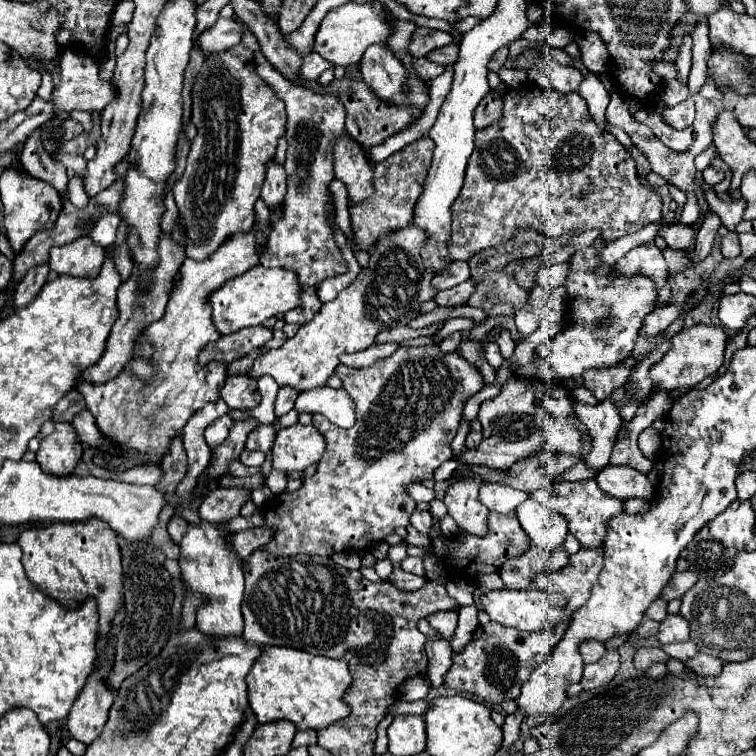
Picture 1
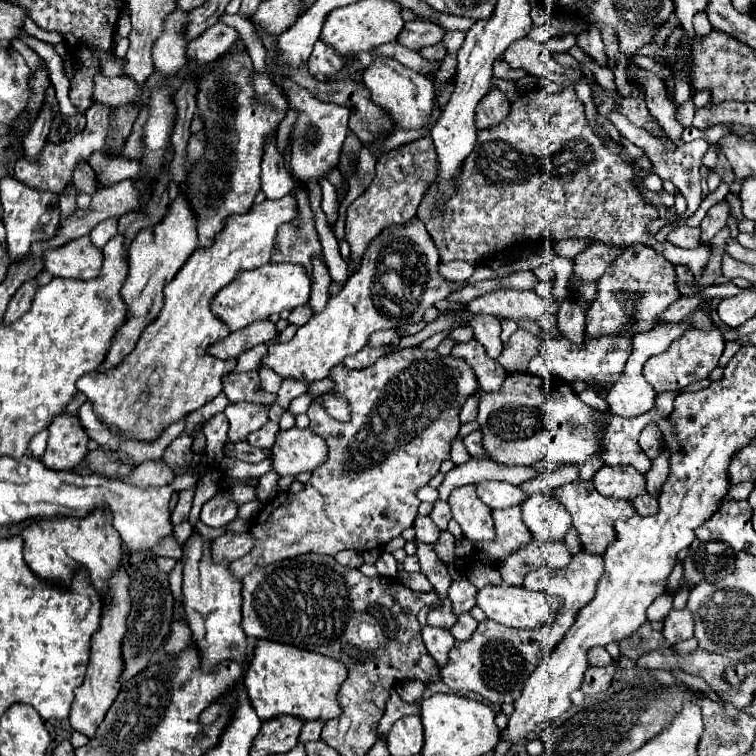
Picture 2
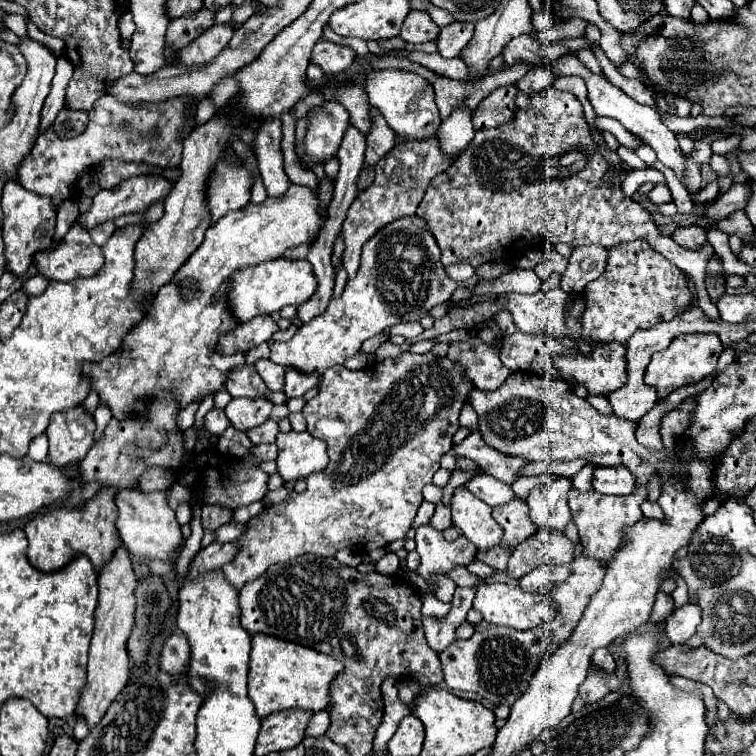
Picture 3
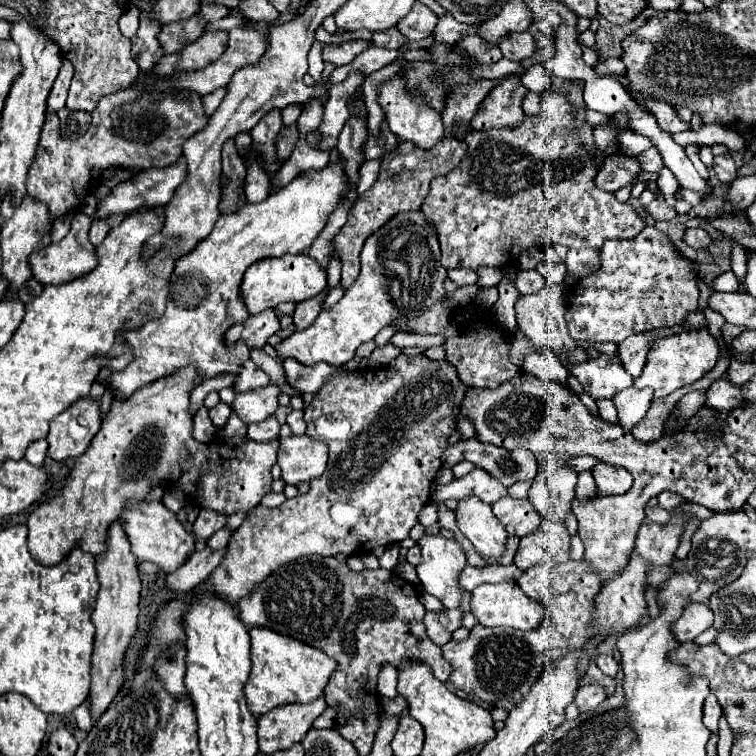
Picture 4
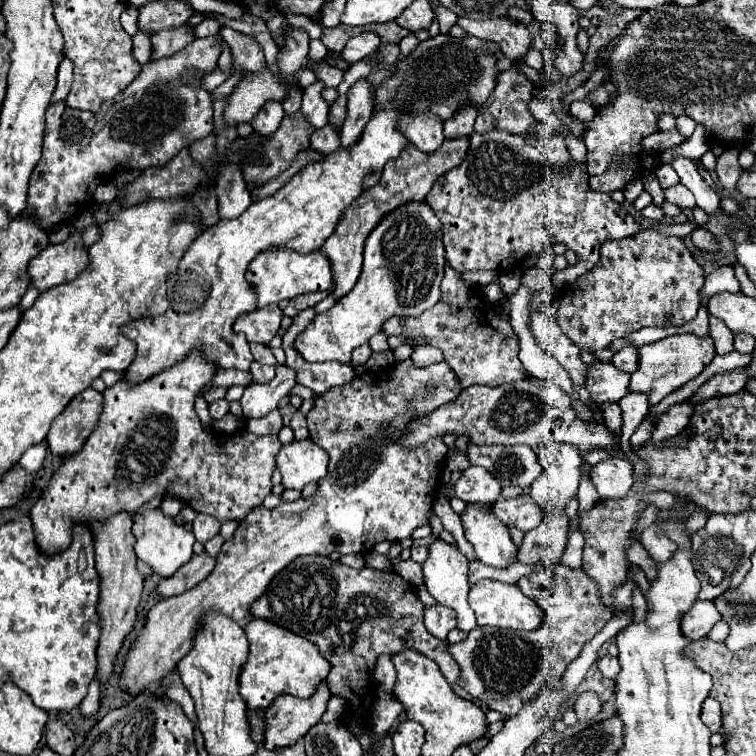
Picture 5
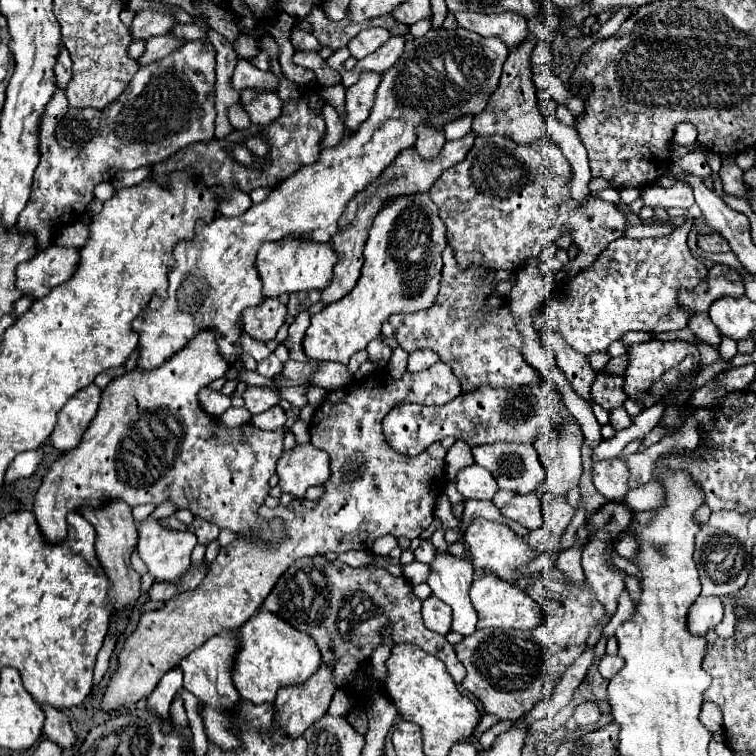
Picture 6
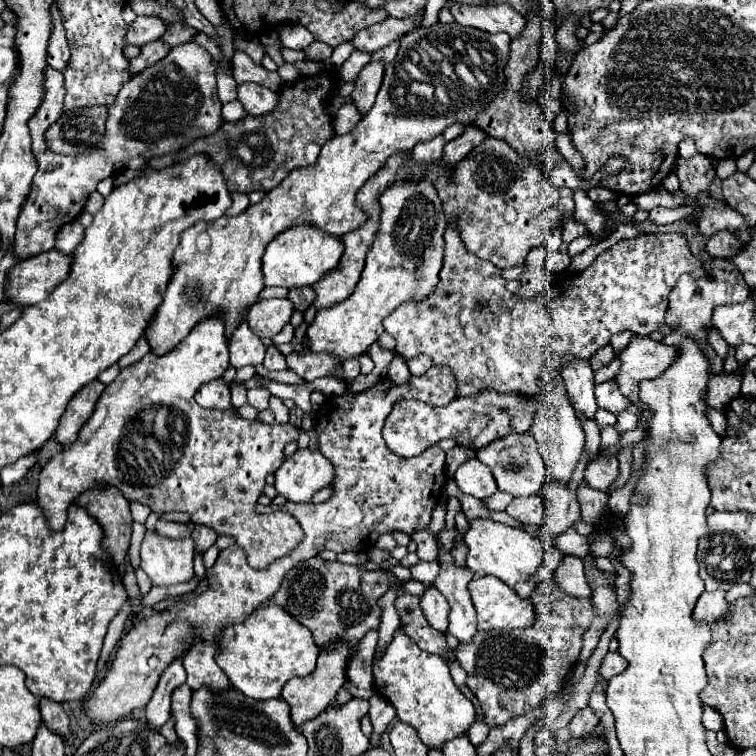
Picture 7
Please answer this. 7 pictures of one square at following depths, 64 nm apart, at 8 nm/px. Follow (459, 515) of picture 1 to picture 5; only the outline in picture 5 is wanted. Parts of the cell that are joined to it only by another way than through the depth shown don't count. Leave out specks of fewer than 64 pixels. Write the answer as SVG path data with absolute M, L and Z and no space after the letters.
M466 504L466 510L462 512L462 524L464 524L464 536L474 546L476 558L482 564L494 566L494 568L506 568L508 564L518 560L518 546L512 542L508 526L500 522L492 512L486 512L480 508L480 504Z

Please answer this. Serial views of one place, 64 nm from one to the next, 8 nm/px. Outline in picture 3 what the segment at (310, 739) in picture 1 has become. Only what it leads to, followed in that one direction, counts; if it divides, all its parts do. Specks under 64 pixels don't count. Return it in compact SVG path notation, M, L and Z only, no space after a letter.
M318 712L314 714L314 718L310 718L310 724L306 728L306 736L316 736L316 734L324 734L330 726L330 714L328 712Z

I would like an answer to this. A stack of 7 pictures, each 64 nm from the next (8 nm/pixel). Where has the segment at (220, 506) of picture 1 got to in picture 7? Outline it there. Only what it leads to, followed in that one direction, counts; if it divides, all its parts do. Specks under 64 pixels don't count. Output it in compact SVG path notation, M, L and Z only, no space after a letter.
M196 526L194 530L192 530L192 538L194 538L194 544L196 544L196 552L200 554L200 552L206 552L214 542L216 542L216 534L212 534L212 530L208 530L208 528L204 528L204 526Z

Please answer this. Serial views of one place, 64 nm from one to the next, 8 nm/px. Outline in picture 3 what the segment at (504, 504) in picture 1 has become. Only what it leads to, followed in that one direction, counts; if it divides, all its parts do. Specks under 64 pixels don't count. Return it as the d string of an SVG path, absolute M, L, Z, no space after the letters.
M484 472L474 474L466 484L462 484L462 488L470 490L474 496L484 500L488 506L498 506L498 504L510 502L514 498L514 492L508 484L492 478L490 474L484 474Z

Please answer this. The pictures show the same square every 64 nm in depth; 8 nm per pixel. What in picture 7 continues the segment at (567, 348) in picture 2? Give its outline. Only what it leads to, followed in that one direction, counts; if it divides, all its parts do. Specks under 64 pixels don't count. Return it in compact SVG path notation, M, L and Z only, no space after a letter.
M612 380L596 386L594 394L596 394L598 406L612 412L612 414L620 414L620 412L628 410L628 406L632 404L626 396L620 394L620 390L616 390L616 382L612 382Z

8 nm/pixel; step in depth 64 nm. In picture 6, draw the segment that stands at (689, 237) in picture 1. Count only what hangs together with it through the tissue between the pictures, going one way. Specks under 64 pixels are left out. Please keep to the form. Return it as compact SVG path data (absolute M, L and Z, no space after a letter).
M706 234L706 236L700 236L698 238L698 246L704 250L704 252L710 252L710 254L718 254L718 252L730 252L730 244L728 240L722 236L722 234Z

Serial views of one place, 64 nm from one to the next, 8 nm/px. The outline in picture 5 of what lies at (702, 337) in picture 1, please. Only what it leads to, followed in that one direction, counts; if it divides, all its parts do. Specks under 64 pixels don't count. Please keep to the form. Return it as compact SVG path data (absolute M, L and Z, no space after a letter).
M676 334L676 336L668 336L664 340L646 344L642 348L638 348L638 368L636 368L636 372L630 374L628 390L640 392L640 394L650 392L648 404L654 406L664 396L678 390L680 386L684 386L688 380L696 378L704 370L704 366L710 364L714 354L716 354L714 342L708 336L700 338L700 336L694 336L694 334Z

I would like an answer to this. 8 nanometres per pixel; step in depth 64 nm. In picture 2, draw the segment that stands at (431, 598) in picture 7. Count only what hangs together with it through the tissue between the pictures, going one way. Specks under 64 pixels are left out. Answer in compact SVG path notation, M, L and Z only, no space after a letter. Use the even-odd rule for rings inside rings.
M452 582L448 596L452 600L452 610L456 616L468 612L476 604L476 586L466 582ZM426 624L422 628L422 638L424 638L424 644L426 644L428 652L438 662L438 666L444 666L444 662L448 660L448 650L456 642L454 636L452 636L452 632L446 630L446 628L434 628L434 626Z

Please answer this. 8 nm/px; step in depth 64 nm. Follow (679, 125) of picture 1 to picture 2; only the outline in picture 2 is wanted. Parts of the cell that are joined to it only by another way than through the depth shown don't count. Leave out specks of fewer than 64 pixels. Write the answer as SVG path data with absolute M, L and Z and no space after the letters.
M692 100L688 102L688 104L684 104L682 108L678 108L678 114L676 114L676 118L678 118L678 122L682 124L682 126L690 126L692 124L692 118L694 118L694 104L692 104Z

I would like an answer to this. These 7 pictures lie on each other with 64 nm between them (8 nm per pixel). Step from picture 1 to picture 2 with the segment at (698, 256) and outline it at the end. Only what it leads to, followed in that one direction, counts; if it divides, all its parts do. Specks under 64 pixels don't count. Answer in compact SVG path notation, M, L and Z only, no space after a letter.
M722 200L722 202L714 204L714 206L708 210L706 218L704 218L702 224L700 224L700 230L702 230L702 244L710 246L708 240L710 240L720 228L726 226L728 216L730 216L730 204L728 204L728 200Z

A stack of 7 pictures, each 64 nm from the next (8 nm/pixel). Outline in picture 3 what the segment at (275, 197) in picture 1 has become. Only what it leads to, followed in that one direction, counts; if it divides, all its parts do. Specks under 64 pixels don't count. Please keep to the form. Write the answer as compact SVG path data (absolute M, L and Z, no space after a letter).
M278 118L264 120L254 134L254 152L258 158L258 168L264 186L268 190L268 196L280 196L290 186L290 180L284 172L284 160L280 150L280 140L282 140L280 124L282 122Z

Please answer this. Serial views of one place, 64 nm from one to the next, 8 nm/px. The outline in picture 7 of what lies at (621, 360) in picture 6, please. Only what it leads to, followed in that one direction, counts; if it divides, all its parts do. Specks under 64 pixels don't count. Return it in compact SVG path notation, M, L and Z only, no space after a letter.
M612 360L608 366L596 370L596 372L594 372L594 382L598 384L598 382L602 382L602 380L610 380L610 378L614 378L614 374L616 374L616 366L620 366L620 362Z

